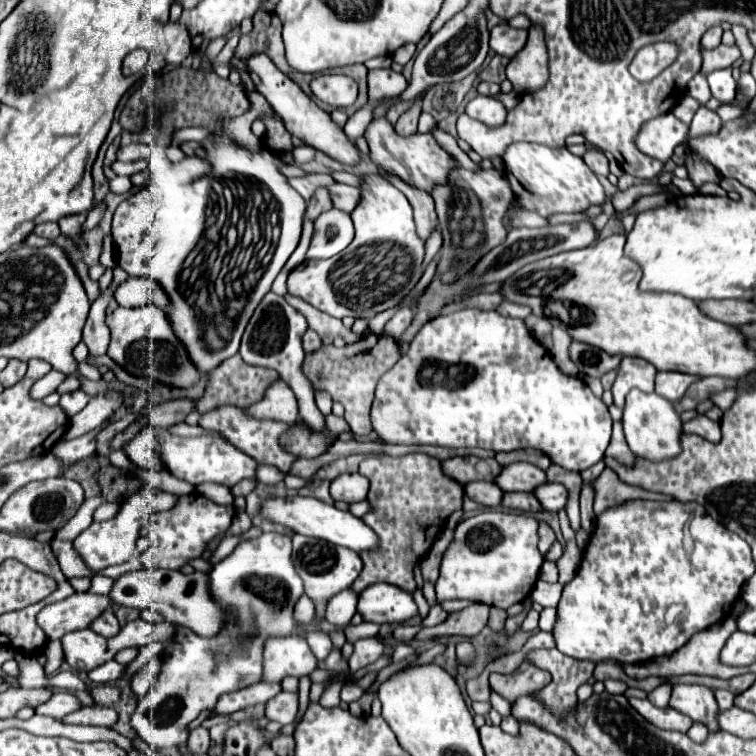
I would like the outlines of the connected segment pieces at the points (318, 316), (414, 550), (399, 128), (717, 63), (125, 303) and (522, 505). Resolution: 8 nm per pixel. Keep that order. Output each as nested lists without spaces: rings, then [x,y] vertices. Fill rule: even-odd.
[[[288,293],[284,299],[288,301],[288,305],[292,305],[296,311],[300,311],[300,313],[306,317],[308,327],[314,329],[314,331],[320,335],[320,339],[322,339],[324,343],[332,343],[332,339],[334,339],[336,335],[342,335],[342,337],[346,339],[346,343],[352,343],[352,341],[360,339],[360,337],[354,335],[350,329],[346,329],[340,319],[330,317],[330,315],[326,315],[326,313],[314,309],[314,307],[308,305],[304,299],[292,297],[290,293]]]
[[[410,453],[404,457],[372,455],[360,463],[360,473],[370,481],[368,501],[374,507],[362,521],[380,537],[380,553],[360,553],[364,569],[352,583],[352,589],[360,593],[384,581],[412,593],[416,589],[412,573],[414,563],[426,555],[448,515],[462,509],[464,487],[444,473],[438,459],[424,453]]]
[[[418,99],[418,101],[414,103],[414,107],[408,109],[408,111],[398,119],[398,123],[394,125],[398,135],[402,135],[402,137],[410,137],[410,135],[416,133],[416,123],[418,123],[418,115],[420,115],[420,105],[422,105],[422,101]]]
[[[718,45],[712,51],[702,51],[702,73],[708,75],[714,69],[726,69],[734,63],[734,57],[740,57],[738,45]]]
[[[130,277],[114,291],[114,299],[120,307],[144,307],[150,303],[158,305],[164,311],[170,307],[170,299],[164,289],[150,277]]]
[[[506,493],[504,495],[504,507],[512,509],[512,511],[522,511],[522,513],[544,511],[540,501],[532,493]]]

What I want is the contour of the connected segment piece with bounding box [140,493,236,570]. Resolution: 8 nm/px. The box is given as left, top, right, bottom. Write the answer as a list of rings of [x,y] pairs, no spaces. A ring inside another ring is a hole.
[[[184,495],[178,497],[178,503],[174,509],[158,513],[152,517],[148,525],[148,539],[150,546],[140,556],[144,569],[163,568],[168,570],[179,570],[188,559],[200,557],[206,543],[214,539],[216,535],[226,531],[226,523],[232,523],[232,517],[236,515],[236,509],[232,505],[218,505],[204,495]],[[154,527],[160,527],[158,531]]]

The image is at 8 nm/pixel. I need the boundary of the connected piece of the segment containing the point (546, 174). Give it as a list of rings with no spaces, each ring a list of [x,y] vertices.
[[[512,143],[504,159],[504,173],[510,183],[514,199],[504,213],[504,227],[510,229],[514,211],[532,211],[542,217],[550,217],[556,213],[582,213],[590,205],[604,203],[604,187],[594,175],[594,171],[584,163],[582,157],[572,155],[566,147],[552,149],[538,143]]]

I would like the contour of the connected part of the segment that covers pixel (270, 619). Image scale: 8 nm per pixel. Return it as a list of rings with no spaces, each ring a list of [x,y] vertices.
[[[262,533],[256,539],[238,543],[228,557],[214,565],[208,589],[210,597],[224,613],[222,629],[214,637],[200,637],[188,627],[174,625],[174,633],[162,651],[158,679],[148,695],[138,701],[138,709],[130,721],[148,745],[180,747],[188,739],[188,723],[206,709],[214,711],[224,693],[240,691],[262,681],[262,653],[264,643],[270,637],[300,635],[306,639],[318,661],[328,657],[332,651],[330,637],[316,631],[302,631],[294,619],[294,605],[304,595],[304,583],[296,573],[290,555],[292,541],[288,535]]]

